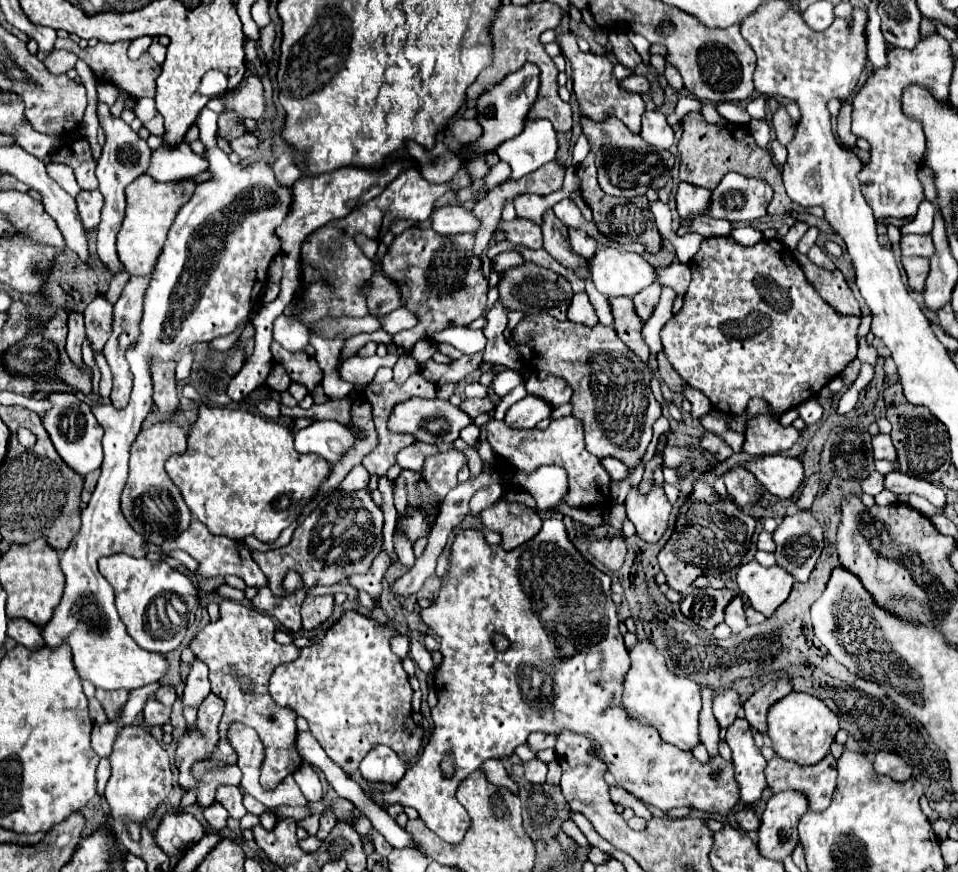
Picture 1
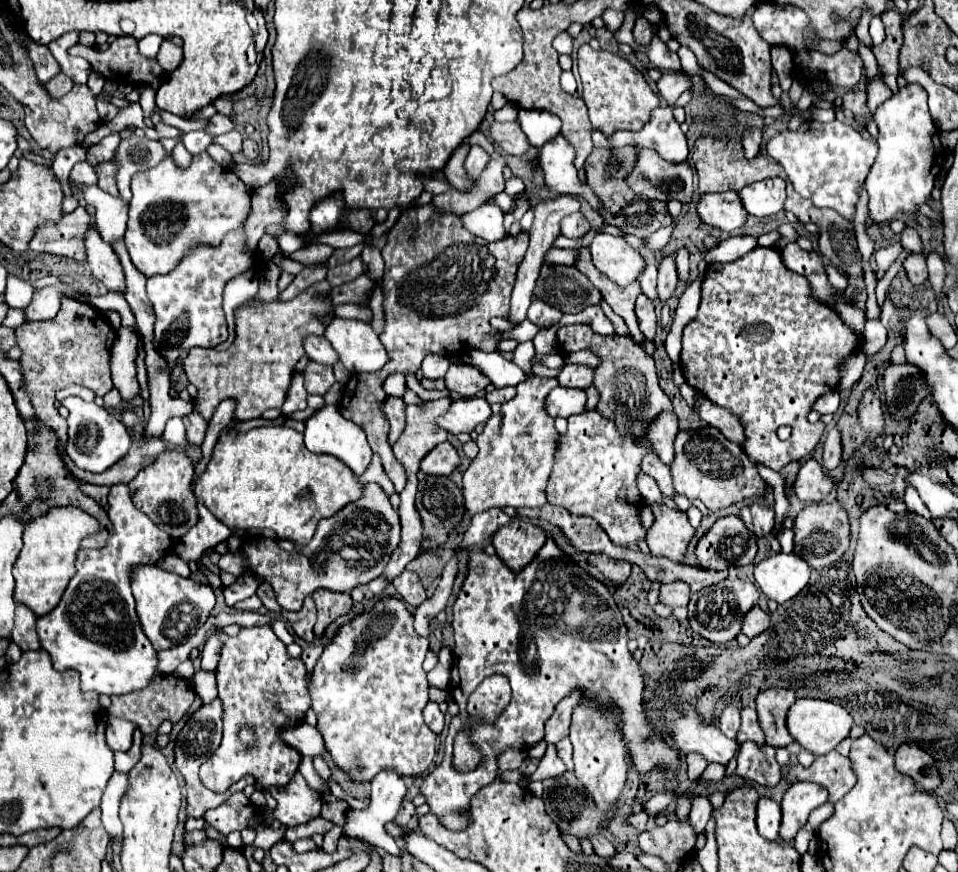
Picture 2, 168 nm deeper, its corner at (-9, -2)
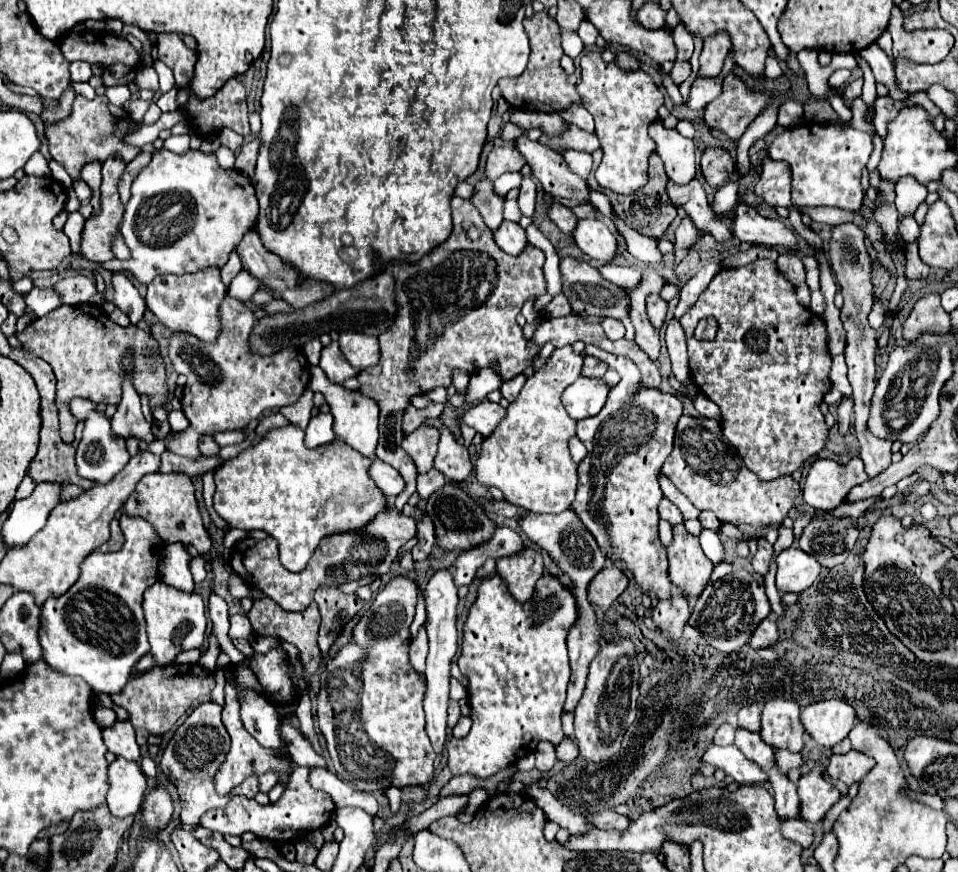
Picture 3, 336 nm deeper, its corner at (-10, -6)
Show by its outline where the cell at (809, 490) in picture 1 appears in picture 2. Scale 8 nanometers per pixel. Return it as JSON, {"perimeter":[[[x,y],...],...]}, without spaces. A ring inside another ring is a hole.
{"perimeter":[[[830,428],[830,432],[826,434],[826,442],[822,448],[822,466],[832,470],[840,464],[840,454],[842,454],[842,446],[840,446],[840,432],[838,428]]]}

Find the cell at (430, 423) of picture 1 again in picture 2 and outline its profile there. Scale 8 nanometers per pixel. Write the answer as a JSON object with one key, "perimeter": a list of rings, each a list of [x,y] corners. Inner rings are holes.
{"perimeter":[[[458,398],[452,400],[446,414],[436,418],[436,426],[444,428],[448,434],[472,432],[480,422],[486,422],[490,414],[490,406],[484,398]]]}

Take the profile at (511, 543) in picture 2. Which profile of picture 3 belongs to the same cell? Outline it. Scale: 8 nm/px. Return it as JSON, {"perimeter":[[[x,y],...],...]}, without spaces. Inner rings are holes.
{"perimeter":[[[525,548],[517,556],[497,560],[497,574],[509,588],[509,594],[517,598],[517,602],[529,602],[537,580],[543,576],[543,560],[535,550]]]}

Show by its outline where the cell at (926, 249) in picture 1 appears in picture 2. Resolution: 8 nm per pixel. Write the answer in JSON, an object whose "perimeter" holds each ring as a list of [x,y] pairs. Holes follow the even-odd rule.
{"perimeter":[[[910,228],[902,230],[902,234],[900,234],[900,242],[902,242],[904,250],[910,250],[912,254],[920,254],[920,252],[924,252],[920,234],[918,234],[916,230],[910,230]]]}

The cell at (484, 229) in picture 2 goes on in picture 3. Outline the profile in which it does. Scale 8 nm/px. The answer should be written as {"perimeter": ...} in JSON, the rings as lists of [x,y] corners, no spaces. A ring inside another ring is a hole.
{"perimeter":[[[503,222],[499,230],[493,232],[493,238],[497,246],[501,246],[501,250],[505,250],[511,256],[519,256],[527,246],[525,230],[515,222]]]}

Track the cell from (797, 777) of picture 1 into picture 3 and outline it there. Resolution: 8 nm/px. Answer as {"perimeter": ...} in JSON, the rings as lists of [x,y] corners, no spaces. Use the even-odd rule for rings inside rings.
{"perimeter":[[[849,750],[847,754],[833,754],[831,762],[827,766],[827,774],[833,780],[841,780],[843,784],[851,786],[853,782],[861,780],[871,768],[873,768],[873,758],[867,754],[861,754],[857,750]]]}

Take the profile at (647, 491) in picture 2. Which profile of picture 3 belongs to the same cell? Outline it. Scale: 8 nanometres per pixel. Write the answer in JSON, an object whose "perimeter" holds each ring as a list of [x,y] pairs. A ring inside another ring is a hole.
{"perimeter":[[[663,498],[661,500],[661,518],[663,520],[667,520],[669,524],[683,524],[683,516],[681,516],[681,512],[677,510],[677,506],[675,504],[671,504],[667,498]]]}

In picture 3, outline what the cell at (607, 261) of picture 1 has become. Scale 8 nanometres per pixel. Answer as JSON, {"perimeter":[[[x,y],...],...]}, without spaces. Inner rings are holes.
{"perimeter":[[[603,218],[579,220],[573,230],[573,240],[593,260],[611,260],[617,252],[617,240]]]}

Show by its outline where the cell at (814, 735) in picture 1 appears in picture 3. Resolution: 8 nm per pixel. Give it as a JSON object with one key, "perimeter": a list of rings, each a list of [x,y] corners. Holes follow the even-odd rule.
{"perimeter":[[[821,700],[809,704],[801,712],[801,720],[805,730],[813,736],[813,740],[825,748],[835,746],[855,726],[855,708],[843,700]]]}

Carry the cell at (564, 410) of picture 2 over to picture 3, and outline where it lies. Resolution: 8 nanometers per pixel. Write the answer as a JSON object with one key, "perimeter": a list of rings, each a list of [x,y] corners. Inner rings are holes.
{"perimeter":[[[577,378],[563,394],[565,408],[571,418],[583,420],[599,414],[609,396],[609,384],[603,378]]]}

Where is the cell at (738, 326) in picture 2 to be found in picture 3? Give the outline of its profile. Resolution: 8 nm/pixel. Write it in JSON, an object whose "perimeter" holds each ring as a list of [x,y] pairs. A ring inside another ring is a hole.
{"perimeter":[[[761,260],[743,268],[721,270],[701,292],[697,302],[681,316],[681,324],[687,332],[691,378],[695,386],[719,406],[723,436],[737,448],[749,470],[763,480],[775,480],[793,474],[825,448],[829,428],[819,410],[819,402],[831,390],[827,330],[817,314],[797,302],[793,286],[781,278],[773,262]],[[701,318],[717,320],[717,336],[713,340],[693,338],[693,330]]]}

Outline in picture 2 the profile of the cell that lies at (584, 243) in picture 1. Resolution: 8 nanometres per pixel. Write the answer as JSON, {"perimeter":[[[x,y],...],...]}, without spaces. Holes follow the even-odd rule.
{"perimeter":[[[576,212],[576,214],[572,214],[572,216],[566,216],[566,218],[562,220],[562,234],[564,234],[566,238],[580,240],[580,238],[584,238],[590,230],[592,230],[592,228],[590,228],[588,220],[586,220],[580,212]]]}

